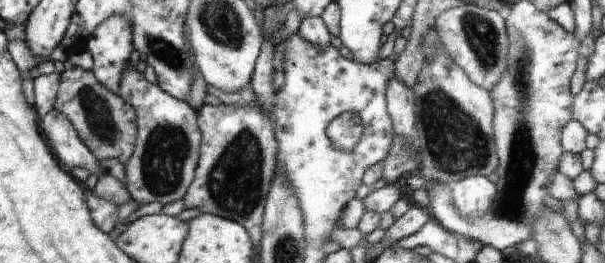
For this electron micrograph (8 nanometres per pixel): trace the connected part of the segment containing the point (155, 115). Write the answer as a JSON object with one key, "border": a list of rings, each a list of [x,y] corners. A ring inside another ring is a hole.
{"border":[[[129,62],[120,76],[120,92],[124,102],[134,107],[138,130],[134,152],[124,165],[126,188],[139,205],[150,202],[167,203],[182,200],[194,180],[202,134],[198,128],[197,111],[187,101],[164,92],[157,84],[151,84]]]}

